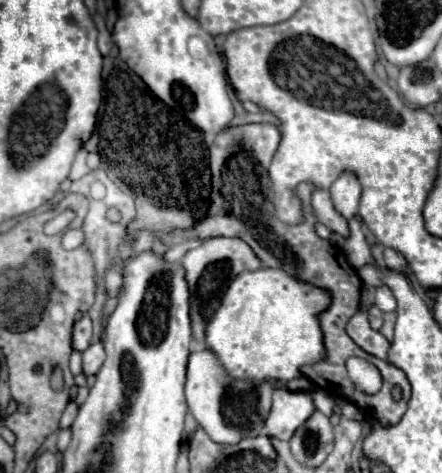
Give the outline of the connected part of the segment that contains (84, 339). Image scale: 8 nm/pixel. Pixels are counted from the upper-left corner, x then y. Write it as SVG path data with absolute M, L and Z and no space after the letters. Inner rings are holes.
M84 314L78 322L74 322L72 348L78 352L84 352L90 346L90 338L92 338L92 320L88 318L88 314Z

